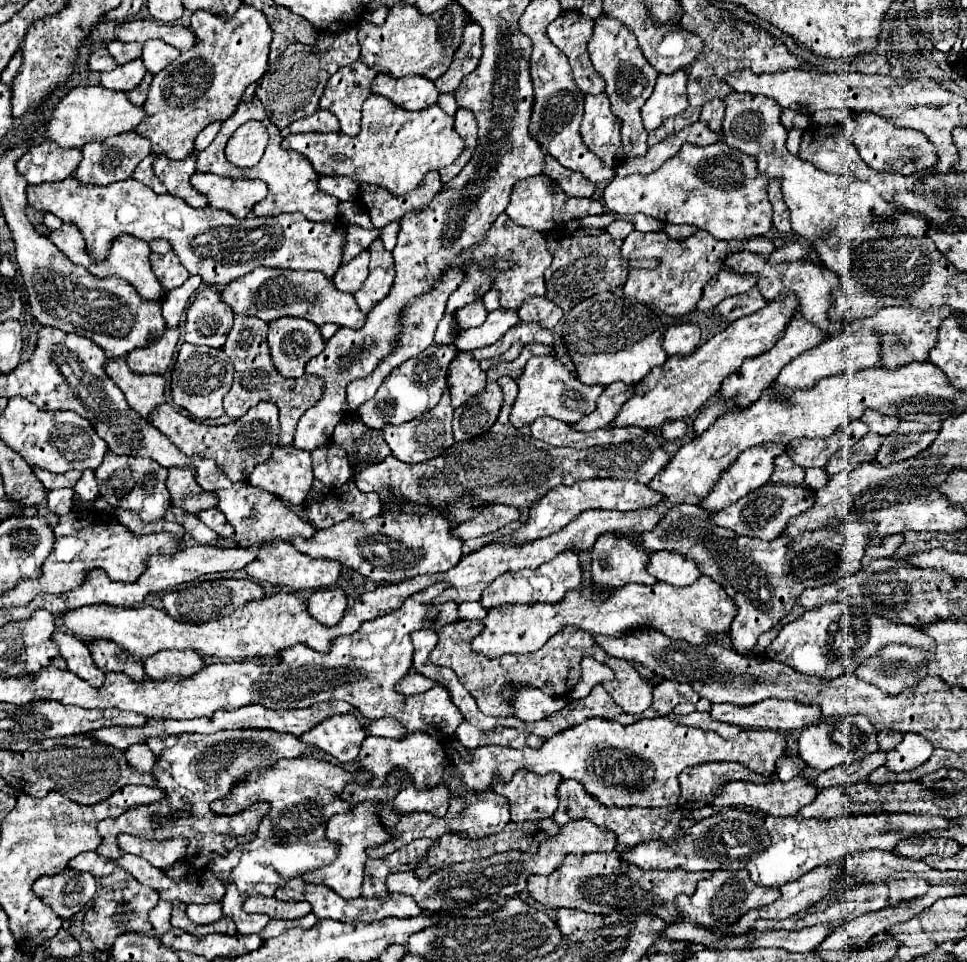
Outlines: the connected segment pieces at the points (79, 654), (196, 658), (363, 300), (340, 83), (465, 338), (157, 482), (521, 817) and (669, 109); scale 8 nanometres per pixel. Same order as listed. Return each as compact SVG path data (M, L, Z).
M56 631L52 635L52 641L60 647L60 653L66 659L68 669L74 675L88 681L94 687L100 687L100 683L104 681L104 671L100 671L96 667L90 651L82 639L78 639L76 635L68 635L64 631Z
M190 649L184 651L160 651L156 655L146 657L144 673L150 679L168 679L168 677L188 677L204 667L204 659Z
M376 239L370 245L370 275L362 287L354 293L360 311L368 313L376 303L380 303L392 289L394 283L394 259L392 253L384 249L382 241Z
M356 61L348 67L342 67L328 81L320 97L320 109L326 109L338 117L342 133L360 133L362 103L370 97L370 83L374 77L374 69L366 67L362 61Z
M508 309L490 311L488 319L480 327L458 333L456 347L460 351L474 351L474 349L480 349L480 347L494 345L518 321L520 321L520 317L516 315L516 311L508 311Z
M108 451L94 475L100 485L100 495L112 507L132 509L138 515L142 515L144 521L162 519L164 511L170 507L170 495L166 489L168 469L158 465L152 459L142 459L142 457L132 457L132 455L116 455L116 453Z
M516 771L510 783L494 777L492 791L510 801L510 815L514 823L548 819L558 805L560 775L536 775L530 771Z
M682 69L672 75L662 75L662 73L658 75L654 93L642 107L642 119L646 131L654 131L656 127L662 125L664 119L674 117L688 107L686 83L688 77Z

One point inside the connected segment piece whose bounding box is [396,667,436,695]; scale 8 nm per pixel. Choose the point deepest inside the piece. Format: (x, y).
(413, 682)

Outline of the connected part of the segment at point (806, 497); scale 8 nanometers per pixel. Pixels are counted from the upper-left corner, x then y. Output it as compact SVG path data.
M766 483L764 487L758 487L756 491L750 491L736 503L728 505L726 509L712 513L712 521L718 527L732 529L736 535L746 535L746 537L758 537L762 541L772 541L784 533L784 527L790 517L804 513L812 507L814 503L814 491L808 487L794 487L794 485L774 485Z

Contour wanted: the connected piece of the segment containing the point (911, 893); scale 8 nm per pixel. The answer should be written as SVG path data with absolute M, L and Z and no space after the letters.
M910 877L910 879L886 879L890 897L888 897L888 907L898 907L900 903L910 903L922 895L928 893L930 883L920 877Z

